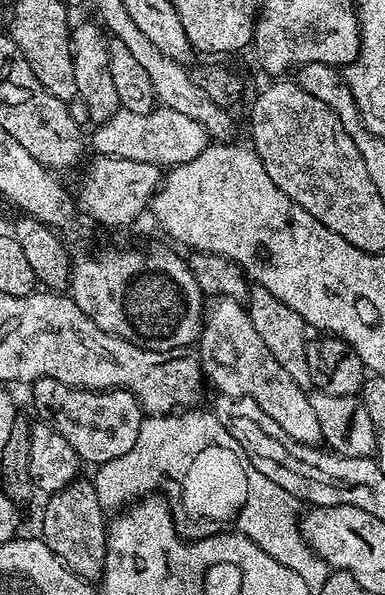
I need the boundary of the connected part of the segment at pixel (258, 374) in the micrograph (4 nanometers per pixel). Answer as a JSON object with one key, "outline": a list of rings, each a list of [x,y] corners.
{"outline":[[[221,298],[207,307],[204,326],[200,329],[199,346],[200,366],[203,367],[205,377],[211,385],[213,382],[220,389],[221,395],[254,400],[258,408],[262,408],[262,412],[266,412],[266,416],[270,416],[270,420],[278,424],[278,428],[282,428],[290,437],[302,444],[320,446],[323,443],[322,428],[318,426],[318,419],[314,417],[314,408],[310,408],[309,395],[298,384],[294,384],[294,380],[290,380],[290,372],[286,372],[286,368],[282,368],[282,364],[278,364],[274,356],[270,356],[270,348],[266,348],[266,343],[262,341],[262,336],[258,336],[254,324],[250,324],[248,311],[239,301]]]}

